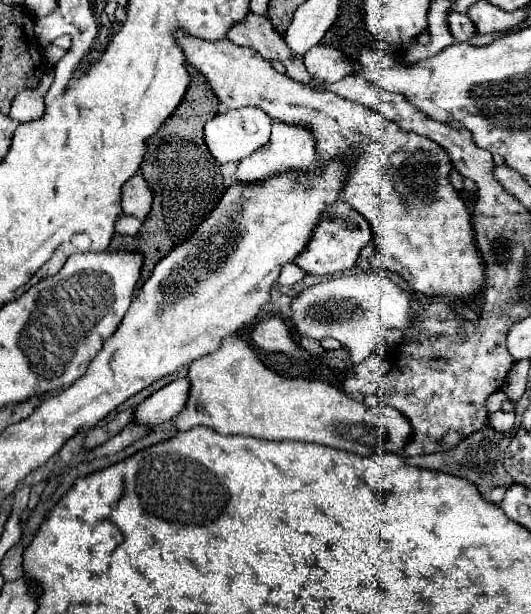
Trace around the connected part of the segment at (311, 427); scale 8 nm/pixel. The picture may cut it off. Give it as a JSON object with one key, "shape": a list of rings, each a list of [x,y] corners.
{"shape":[[[224,337],[220,349],[188,365],[190,395],[186,407],[172,419],[178,431],[206,425],[220,435],[250,435],[268,441],[318,443],[356,455],[382,451],[400,453],[412,429],[392,407],[366,407],[326,381],[286,379],[270,371],[238,337]]]}

